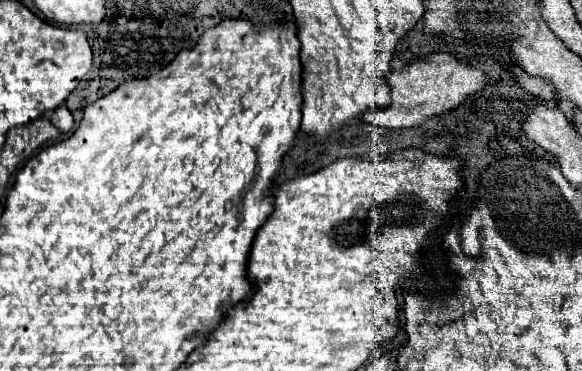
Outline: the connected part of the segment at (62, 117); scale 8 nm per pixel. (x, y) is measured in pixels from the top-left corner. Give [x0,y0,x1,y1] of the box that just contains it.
[50,105,74,133]

